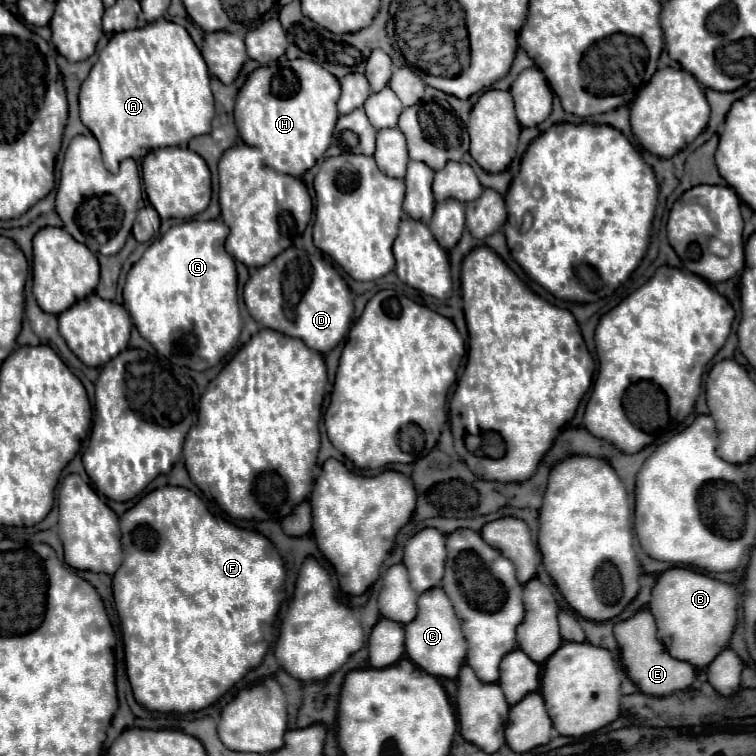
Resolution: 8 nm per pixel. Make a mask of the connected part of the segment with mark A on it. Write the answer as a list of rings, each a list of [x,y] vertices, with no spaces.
[[[164,19],[162,21],[154,21],[154,23],[146,23],[142,27],[136,27],[136,29],[128,29],[128,31],[116,33],[108,41],[108,45],[100,51],[98,61],[90,69],[90,75],[86,77],[86,81],[82,83],[78,101],[80,101],[80,119],[94,133],[94,137],[98,139],[100,149],[102,149],[102,161],[108,167],[108,171],[118,171],[120,161],[124,161],[128,157],[140,161],[140,159],[144,159],[144,155],[148,155],[150,151],[160,149],[160,147],[186,147],[192,137],[210,133],[210,121],[214,117],[214,95],[212,95],[212,89],[210,89],[210,73],[208,73],[208,67],[206,67],[206,63],[204,63],[204,59],[200,55],[200,49],[196,47],[196,43],[192,41],[190,33],[182,25],[178,25],[174,21],[164,21]]]

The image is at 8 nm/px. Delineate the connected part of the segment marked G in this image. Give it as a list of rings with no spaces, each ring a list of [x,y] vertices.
[[[221,220],[183,221],[154,241],[128,273],[124,305],[133,325],[159,355],[176,365],[210,369],[238,341],[238,279],[234,259],[224,249],[226,237],[228,227]]]

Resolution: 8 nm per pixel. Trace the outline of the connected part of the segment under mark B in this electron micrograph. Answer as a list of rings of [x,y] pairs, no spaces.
[[[672,567],[658,575],[648,607],[656,619],[658,639],[666,645],[668,653],[702,669],[728,645],[736,625],[736,605],[738,593],[732,585],[692,569]]]

